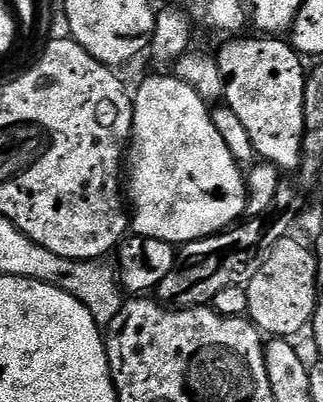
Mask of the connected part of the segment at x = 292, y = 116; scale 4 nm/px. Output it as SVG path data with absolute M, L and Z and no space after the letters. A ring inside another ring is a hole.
M253 36L254 38L230 38L219 51L216 52L217 64L224 85L223 99L240 123L244 125L255 153L267 163L275 165L279 171L297 171L303 156L305 130L305 82L307 80L306 67L303 59L289 41L274 36Z

